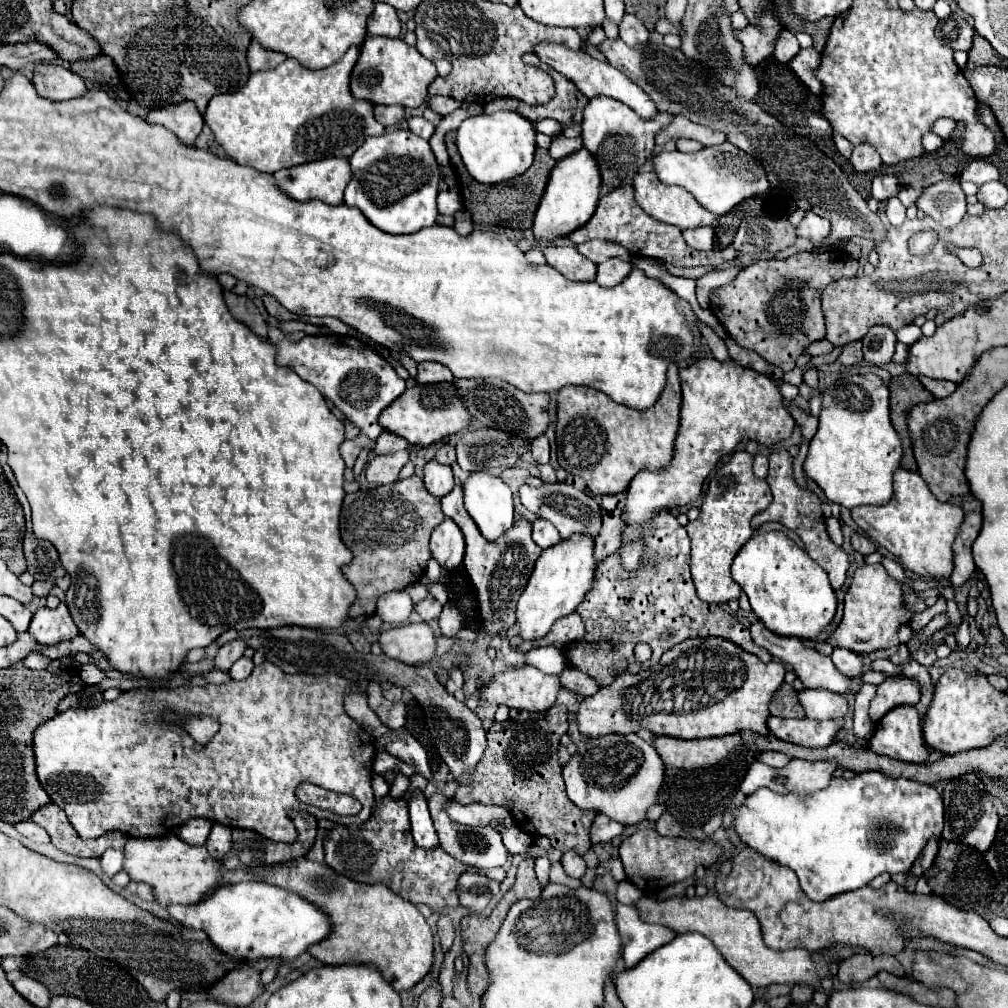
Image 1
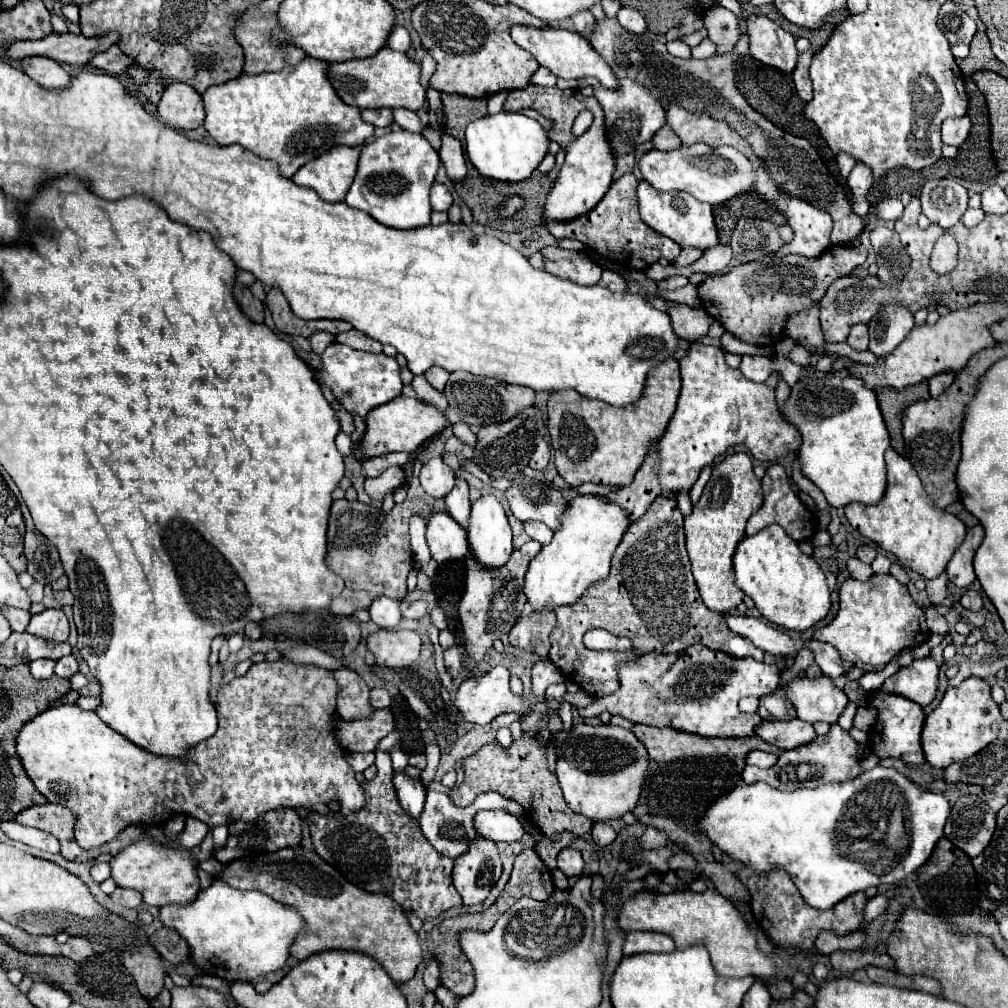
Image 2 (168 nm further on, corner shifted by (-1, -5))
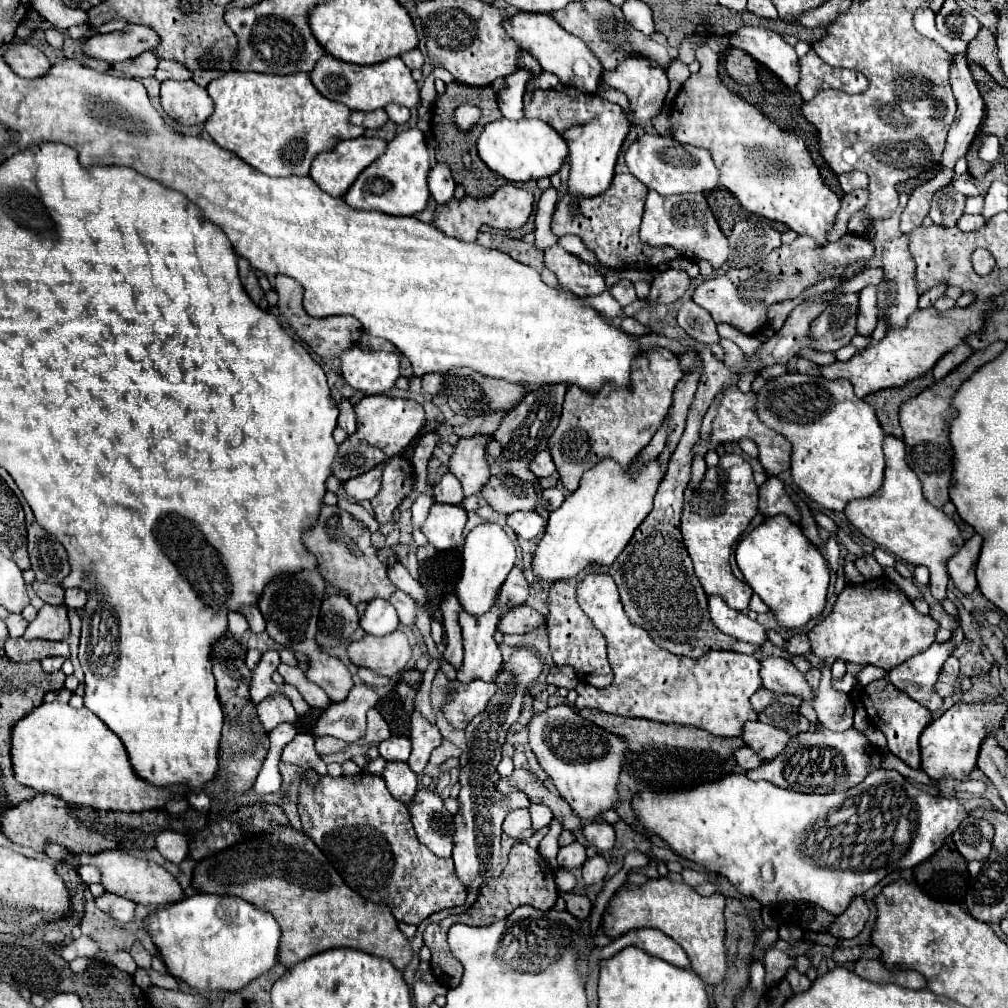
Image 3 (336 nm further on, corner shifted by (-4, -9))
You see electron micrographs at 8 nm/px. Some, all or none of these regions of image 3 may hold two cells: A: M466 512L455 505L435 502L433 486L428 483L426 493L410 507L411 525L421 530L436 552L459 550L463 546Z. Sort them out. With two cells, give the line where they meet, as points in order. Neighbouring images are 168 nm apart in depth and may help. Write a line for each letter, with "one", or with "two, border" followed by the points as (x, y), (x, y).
A: two, border (434, 501), (422, 523), (421, 529)

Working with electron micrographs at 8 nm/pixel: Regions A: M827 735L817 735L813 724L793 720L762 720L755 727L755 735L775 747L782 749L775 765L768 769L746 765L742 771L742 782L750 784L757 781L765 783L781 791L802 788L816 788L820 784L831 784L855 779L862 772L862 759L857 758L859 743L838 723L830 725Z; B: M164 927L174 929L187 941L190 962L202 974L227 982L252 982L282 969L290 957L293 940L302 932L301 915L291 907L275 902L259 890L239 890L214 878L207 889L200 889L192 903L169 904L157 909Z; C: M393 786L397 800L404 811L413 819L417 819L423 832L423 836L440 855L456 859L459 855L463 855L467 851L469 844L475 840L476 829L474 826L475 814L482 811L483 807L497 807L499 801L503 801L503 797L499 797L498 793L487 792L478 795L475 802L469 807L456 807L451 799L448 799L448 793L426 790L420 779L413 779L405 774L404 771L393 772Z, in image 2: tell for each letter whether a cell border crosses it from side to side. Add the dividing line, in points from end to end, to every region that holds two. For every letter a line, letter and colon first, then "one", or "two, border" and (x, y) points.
A: two, border (816, 734), (809, 742), (782, 750)
B: one
C: two, border (426, 790), (424, 804), (418, 820)

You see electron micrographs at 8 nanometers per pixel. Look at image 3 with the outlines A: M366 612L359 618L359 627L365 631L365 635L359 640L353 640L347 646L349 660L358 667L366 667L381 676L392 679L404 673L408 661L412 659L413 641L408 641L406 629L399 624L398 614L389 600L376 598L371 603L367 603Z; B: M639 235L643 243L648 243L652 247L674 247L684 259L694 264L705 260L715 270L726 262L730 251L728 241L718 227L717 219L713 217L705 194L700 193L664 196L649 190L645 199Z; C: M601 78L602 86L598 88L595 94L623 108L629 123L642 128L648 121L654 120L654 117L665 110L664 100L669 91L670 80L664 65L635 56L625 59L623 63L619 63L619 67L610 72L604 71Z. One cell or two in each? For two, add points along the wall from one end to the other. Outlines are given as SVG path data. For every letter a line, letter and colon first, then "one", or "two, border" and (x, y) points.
A: two, border (400, 627), (384, 635), (366, 634)
B: one
C: two, border (601, 86), (611, 86), (619, 90), (628, 102), (624, 109)

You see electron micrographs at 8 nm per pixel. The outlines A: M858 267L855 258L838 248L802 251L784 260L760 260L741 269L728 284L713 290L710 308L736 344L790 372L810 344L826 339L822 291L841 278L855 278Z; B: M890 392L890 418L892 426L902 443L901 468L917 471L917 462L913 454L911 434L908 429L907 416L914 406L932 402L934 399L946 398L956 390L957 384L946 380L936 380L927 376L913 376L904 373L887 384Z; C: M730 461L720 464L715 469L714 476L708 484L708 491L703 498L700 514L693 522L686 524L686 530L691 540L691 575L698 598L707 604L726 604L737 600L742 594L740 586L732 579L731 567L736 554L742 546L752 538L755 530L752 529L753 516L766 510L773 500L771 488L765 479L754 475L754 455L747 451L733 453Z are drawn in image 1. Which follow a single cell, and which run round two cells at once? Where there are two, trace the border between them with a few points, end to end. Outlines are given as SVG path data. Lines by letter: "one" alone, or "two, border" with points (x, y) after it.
A: one
B: two, border (917, 377), (926, 388), (935, 398)
C: one

